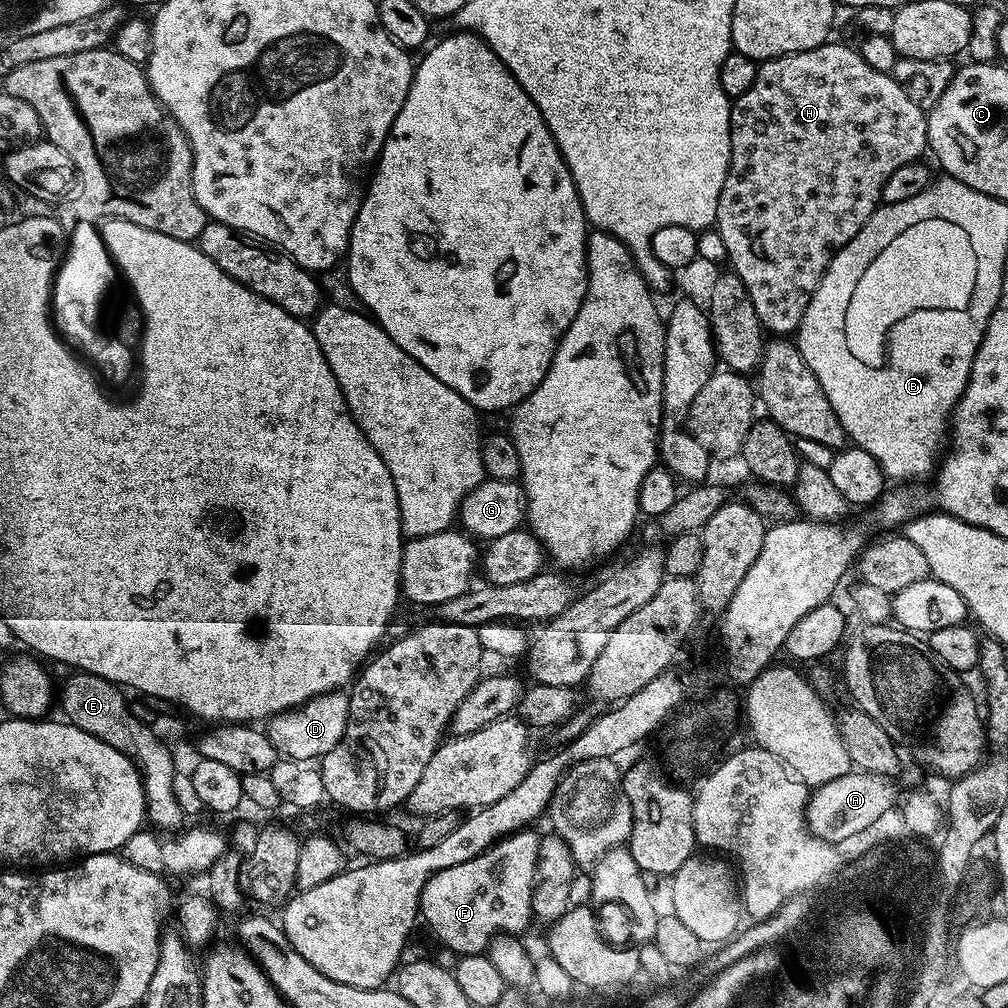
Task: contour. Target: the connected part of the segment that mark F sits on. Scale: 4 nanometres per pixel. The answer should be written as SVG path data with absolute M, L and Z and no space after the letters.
M525 830L516 832L513 836L505 836L491 848L486 849L481 856L475 856L473 860L462 862L458 866L450 866L446 870L438 870L434 875L428 879L426 886L420 895L420 916L428 923L428 928L449 948L450 951L456 952L460 956L479 956L487 953L488 944L498 935L505 936L520 936L528 928L528 923L533 923L534 917L532 915L532 887L536 881L536 863L538 862L538 846L540 845L541 837L535 836L532 830Z

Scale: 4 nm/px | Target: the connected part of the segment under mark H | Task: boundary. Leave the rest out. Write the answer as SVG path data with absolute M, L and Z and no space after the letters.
M825 42L814 50L795 52L789 56L763 61L757 67L756 77L750 90L746 90L746 94L737 96L731 101L730 150L732 153L726 182L718 198L718 214L714 227L722 234L722 242L726 242L727 263L731 271L736 272L738 278L745 283L748 299L754 304L763 327L780 338L787 337L799 329L802 318L806 314L806 306L818 290L834 254L838 254L838 250L842 250L842 246L846 246L846 242L850 242L850 238L854 238L854 234L858 234L858 230L862 230L862 226L866 226L868 219L875 214L877 208L881 207L880 195L886 182L890 182L890 174L894 174L894 170L910 162L920 160L923 152L928 148L928 117L925 109L914 106L914 102L910 102L906 90L891 74L874 70L874 66L869 66L866 58L862 58L862 54L853 45L851 48L848 44L832 43Z

